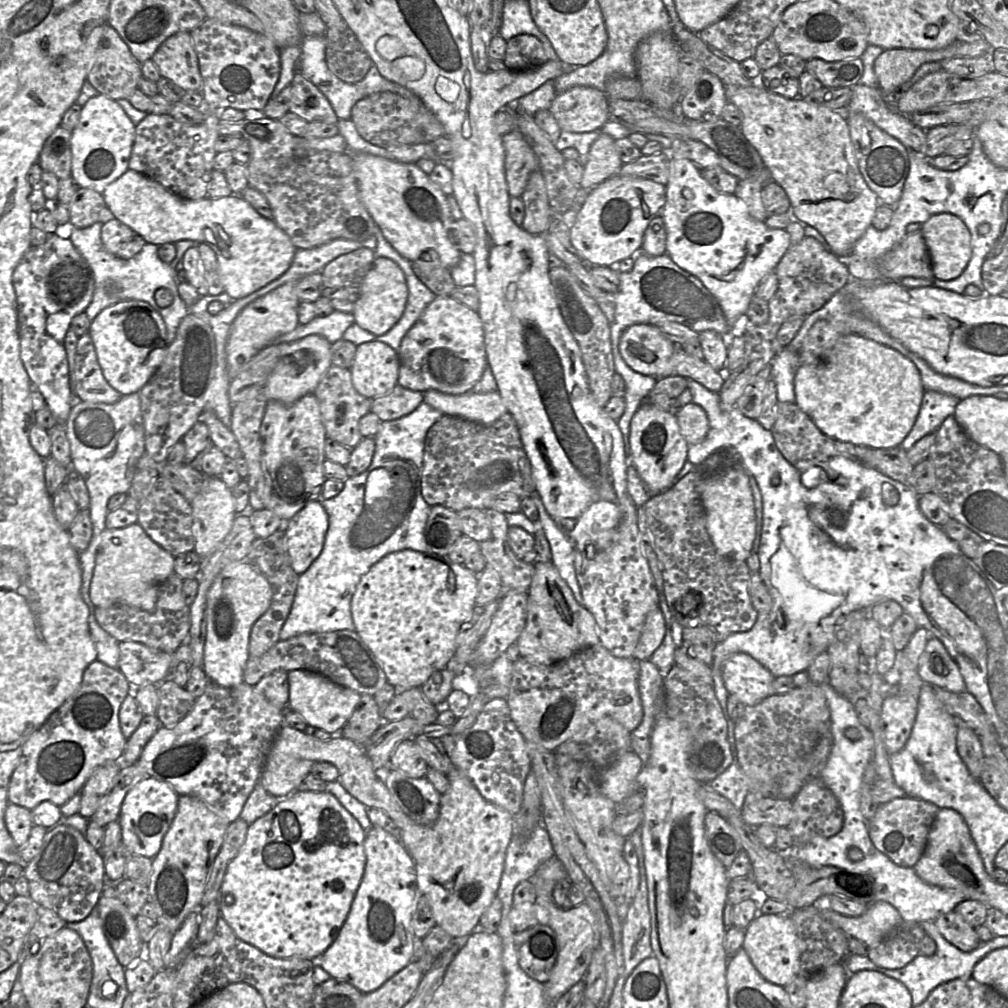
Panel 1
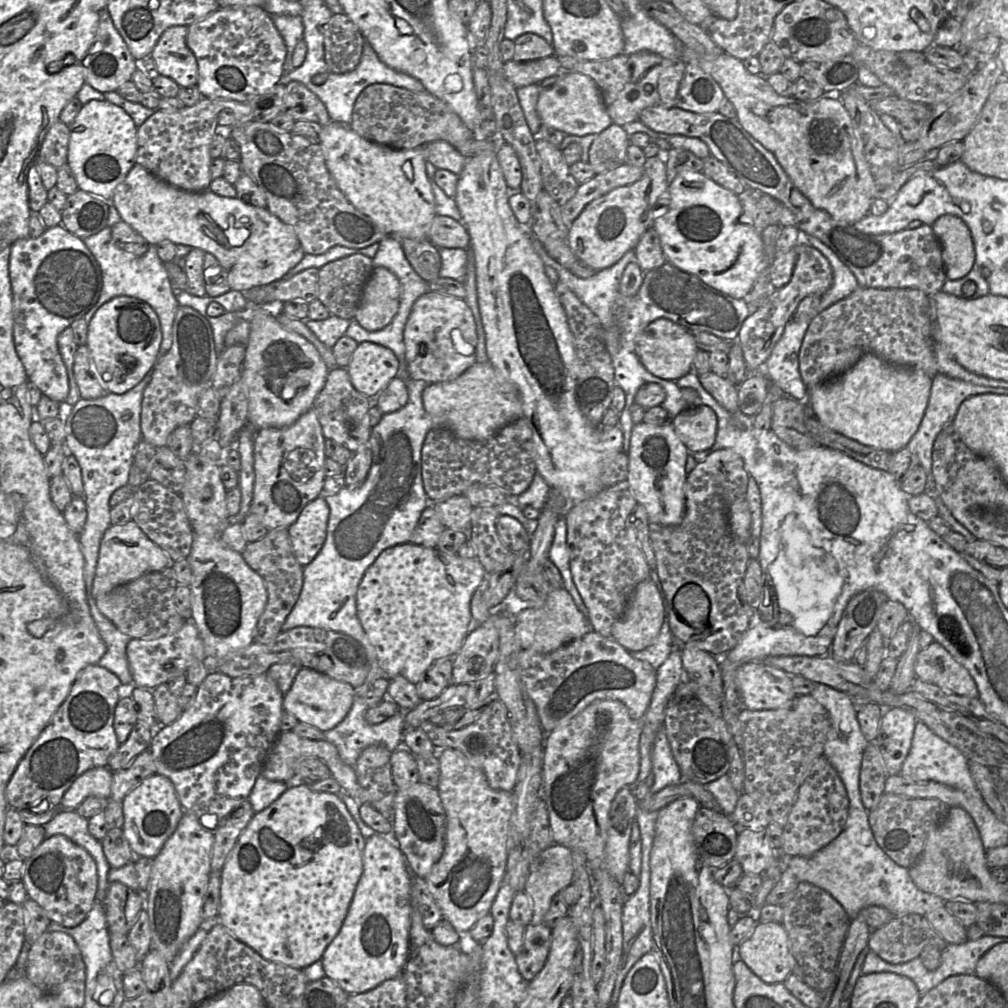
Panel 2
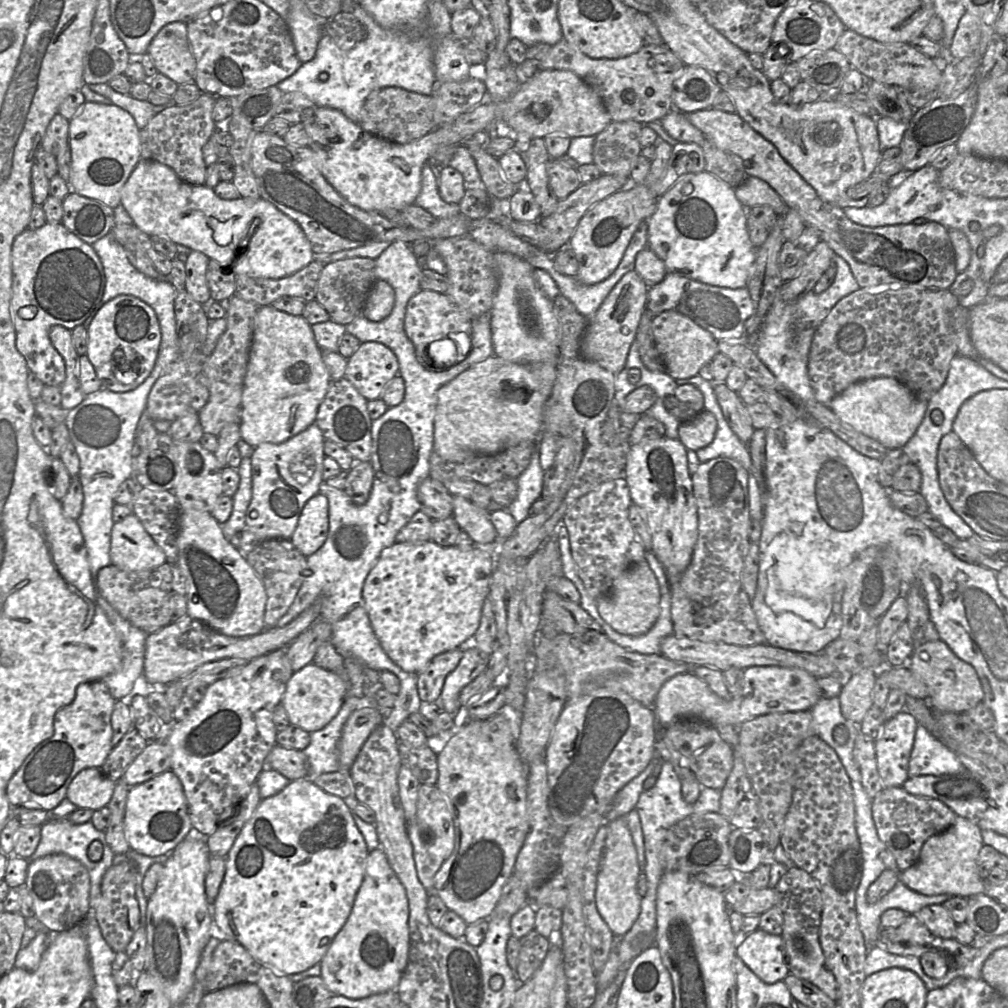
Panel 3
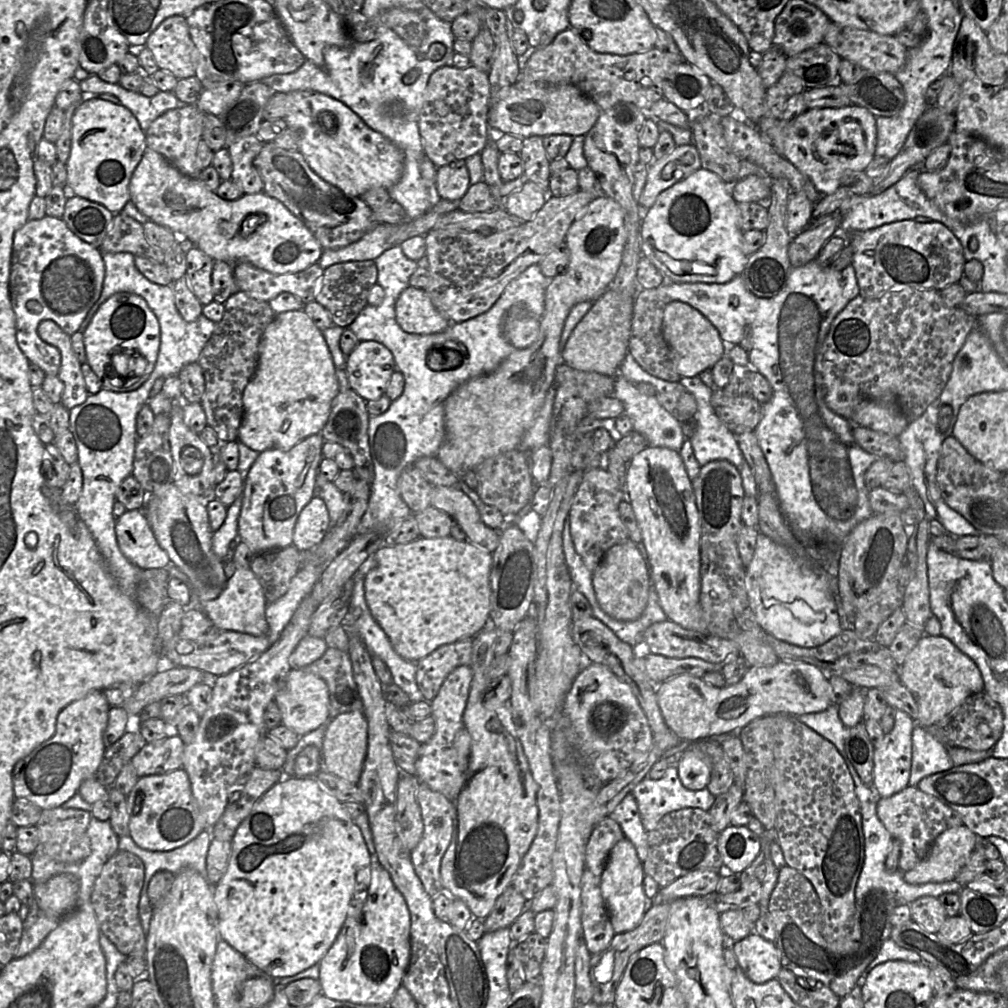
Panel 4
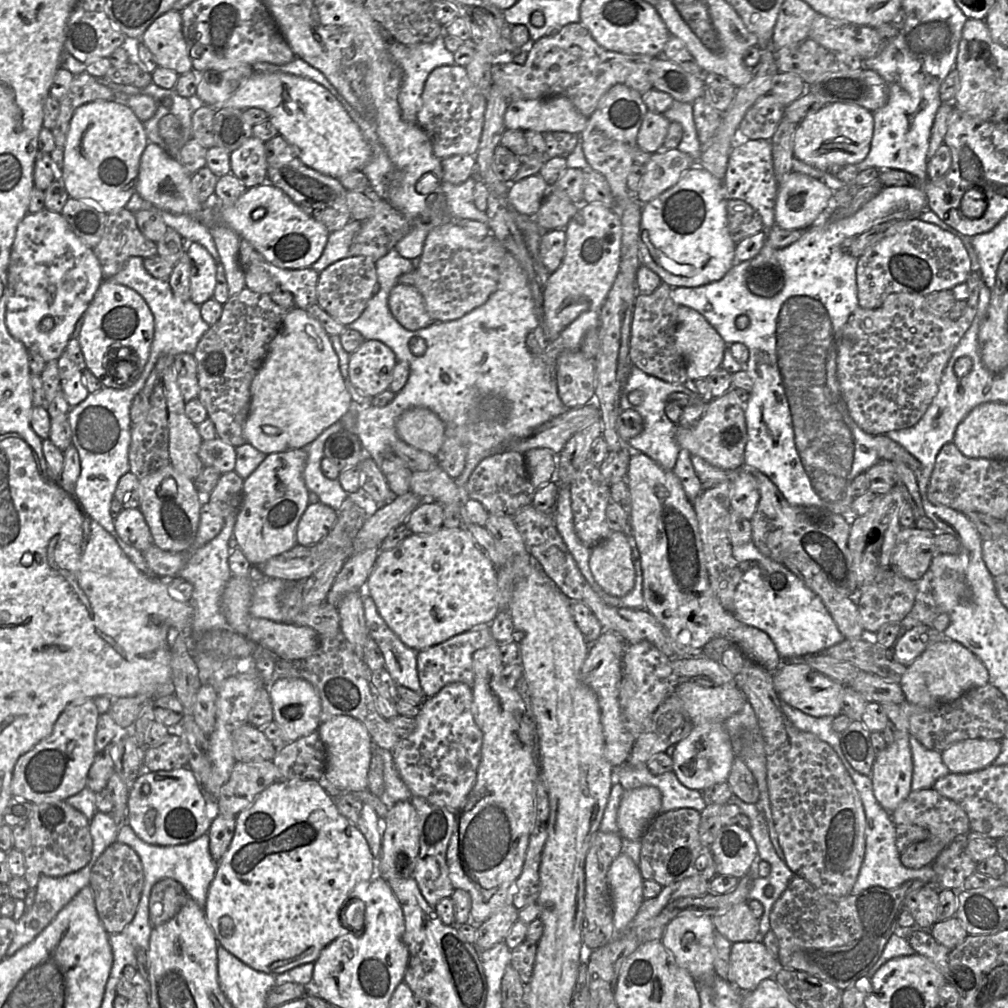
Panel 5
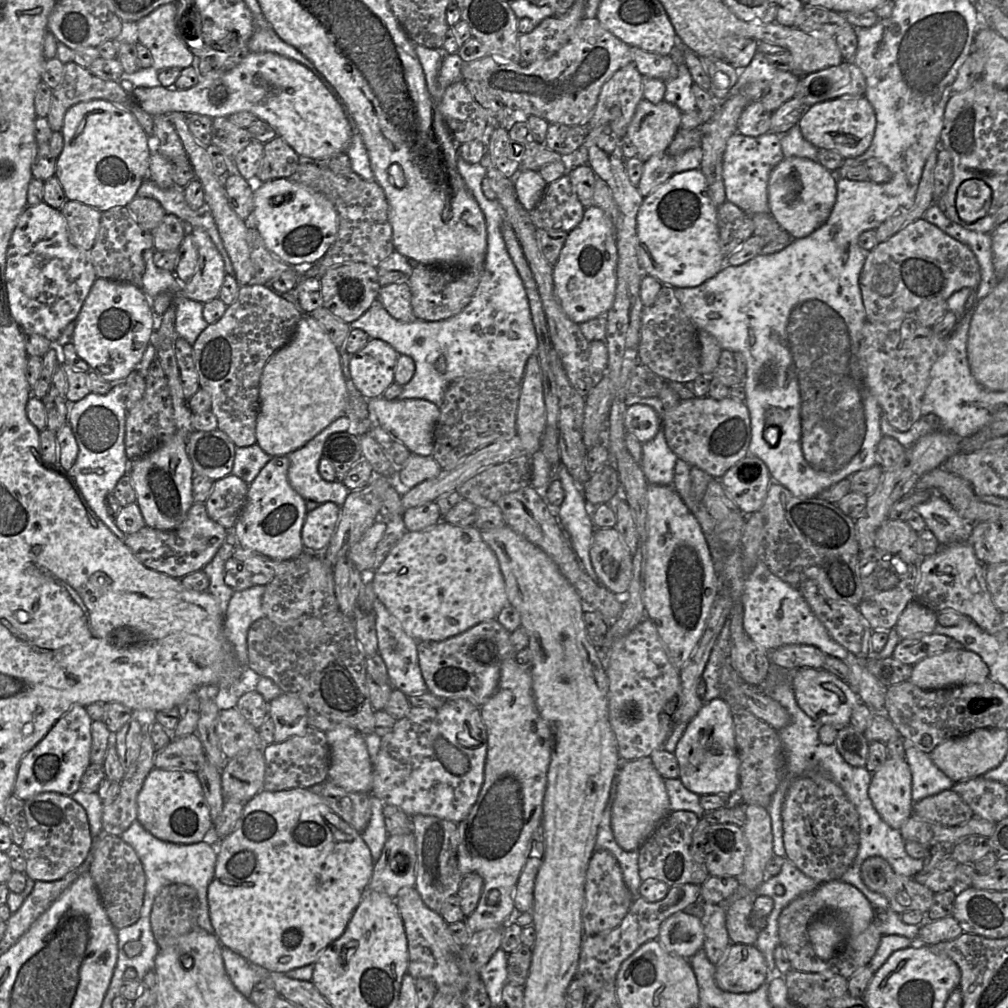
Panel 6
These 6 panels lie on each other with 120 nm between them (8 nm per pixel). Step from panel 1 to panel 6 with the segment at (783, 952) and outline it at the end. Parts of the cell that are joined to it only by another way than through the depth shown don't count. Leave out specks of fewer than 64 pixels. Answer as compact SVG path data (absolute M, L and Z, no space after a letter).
M731 944L724 959L716 965L715 982L727 992L750 993L770 979L766 960L756 945Z

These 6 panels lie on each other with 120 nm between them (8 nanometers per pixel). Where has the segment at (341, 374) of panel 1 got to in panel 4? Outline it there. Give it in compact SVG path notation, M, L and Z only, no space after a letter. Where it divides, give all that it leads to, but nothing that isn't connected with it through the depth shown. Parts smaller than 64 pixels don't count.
M351 388L340 390L331 403L331 411L321 434L325 441L338 443L350 452L354 461L353 469L356 477L371 485L374 480L374 465L369 447L368 424L370 415L366 403Z

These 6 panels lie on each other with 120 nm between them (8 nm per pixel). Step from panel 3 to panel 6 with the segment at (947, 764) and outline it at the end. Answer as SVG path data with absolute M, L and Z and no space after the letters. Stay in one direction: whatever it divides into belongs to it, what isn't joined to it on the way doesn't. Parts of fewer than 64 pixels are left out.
M908 739L903 740L903 746L911 772L911 797L914 803L951 790L954 783L936 767L929 754L920 751Z

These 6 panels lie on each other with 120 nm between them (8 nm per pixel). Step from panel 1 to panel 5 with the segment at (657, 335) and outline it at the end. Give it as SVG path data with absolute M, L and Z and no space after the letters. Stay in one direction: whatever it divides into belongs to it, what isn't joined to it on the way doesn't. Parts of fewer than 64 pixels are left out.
M687 306L677 308L675 344L684 360L687 377L693 381L709 377L713 371L721 367L727 348L727 344L709 322L699 312Z

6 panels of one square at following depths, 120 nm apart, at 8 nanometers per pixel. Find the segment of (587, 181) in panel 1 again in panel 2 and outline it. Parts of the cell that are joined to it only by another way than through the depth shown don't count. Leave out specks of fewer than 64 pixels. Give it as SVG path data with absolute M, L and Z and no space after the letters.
M614 123L599 133L589 149L588 163L595 174L608 172L626 163L630 143L630 135Z

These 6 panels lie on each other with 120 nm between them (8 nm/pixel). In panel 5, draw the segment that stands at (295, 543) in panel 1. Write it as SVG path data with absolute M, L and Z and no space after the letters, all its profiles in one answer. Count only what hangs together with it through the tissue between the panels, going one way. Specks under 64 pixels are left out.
M321 502L309 504L296 528L296 542L310 546L323 540L332 530L338 511Z

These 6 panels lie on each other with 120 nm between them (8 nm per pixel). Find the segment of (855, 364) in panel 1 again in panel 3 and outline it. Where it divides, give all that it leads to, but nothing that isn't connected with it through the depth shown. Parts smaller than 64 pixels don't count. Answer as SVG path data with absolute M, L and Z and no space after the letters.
M879 377L856 382L838 394L828 407L856 431L878 441L888 450L902 448L921 424L928 400L913 393L891 377Z

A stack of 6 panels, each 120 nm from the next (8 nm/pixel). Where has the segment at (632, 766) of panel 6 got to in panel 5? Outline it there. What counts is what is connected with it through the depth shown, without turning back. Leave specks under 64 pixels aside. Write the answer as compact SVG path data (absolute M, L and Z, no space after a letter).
M654 786L624 790L617 811L622 838L641 840L650 822L660 813L662 796Z

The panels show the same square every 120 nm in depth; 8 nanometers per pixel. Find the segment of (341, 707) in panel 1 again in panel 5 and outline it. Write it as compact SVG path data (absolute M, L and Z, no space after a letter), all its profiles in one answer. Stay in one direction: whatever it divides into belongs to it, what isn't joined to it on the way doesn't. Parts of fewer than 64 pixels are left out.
M282 678L270 688L273 720L283 731L287 744L318 731L321 701L306 680Z

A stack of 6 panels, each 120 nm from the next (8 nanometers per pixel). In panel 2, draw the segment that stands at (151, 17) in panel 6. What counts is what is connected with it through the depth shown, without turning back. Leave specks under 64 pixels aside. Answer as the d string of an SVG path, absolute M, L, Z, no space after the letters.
M174 25L167 28L151 57L159 74L172 78L180 87L190 87L198 82L198 63L187 44L188 26Z

